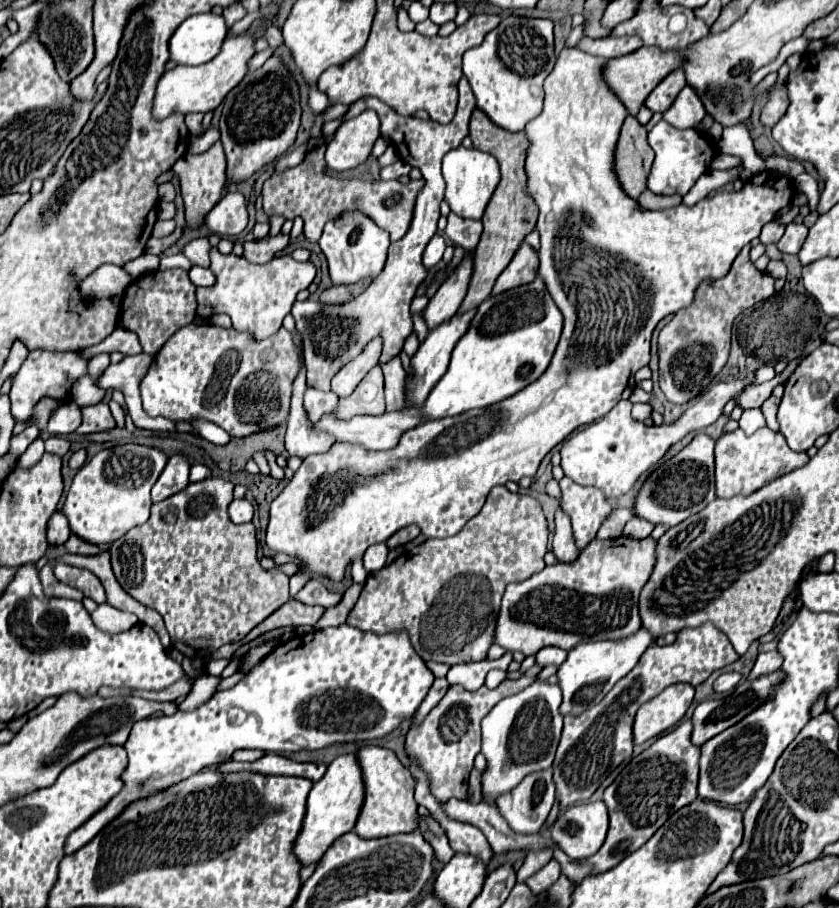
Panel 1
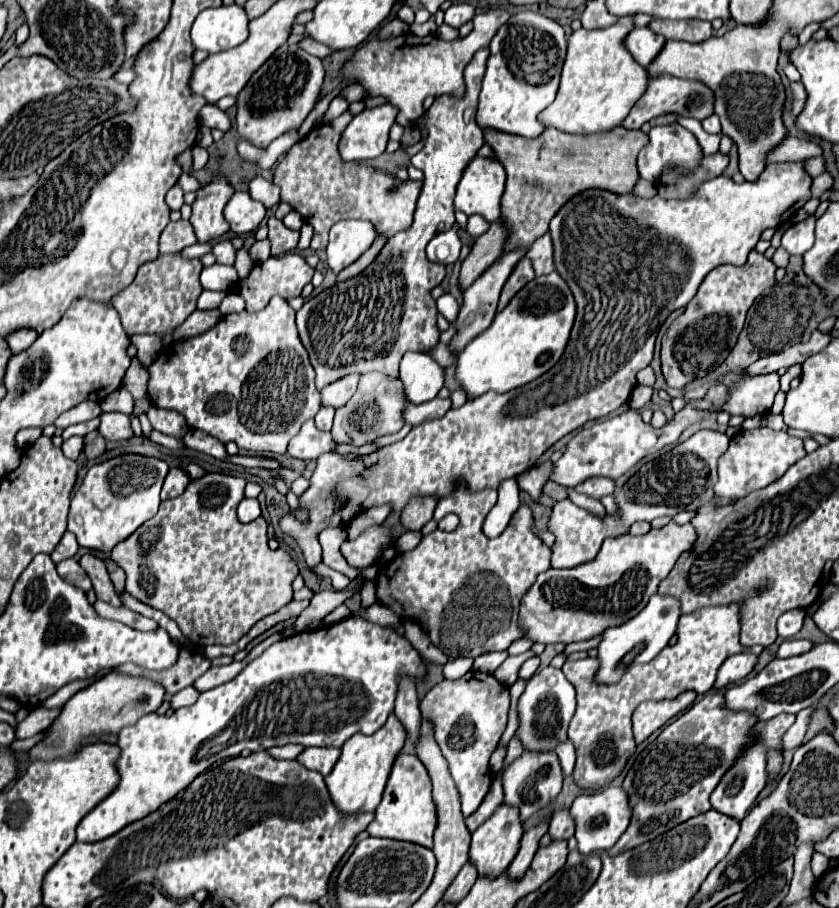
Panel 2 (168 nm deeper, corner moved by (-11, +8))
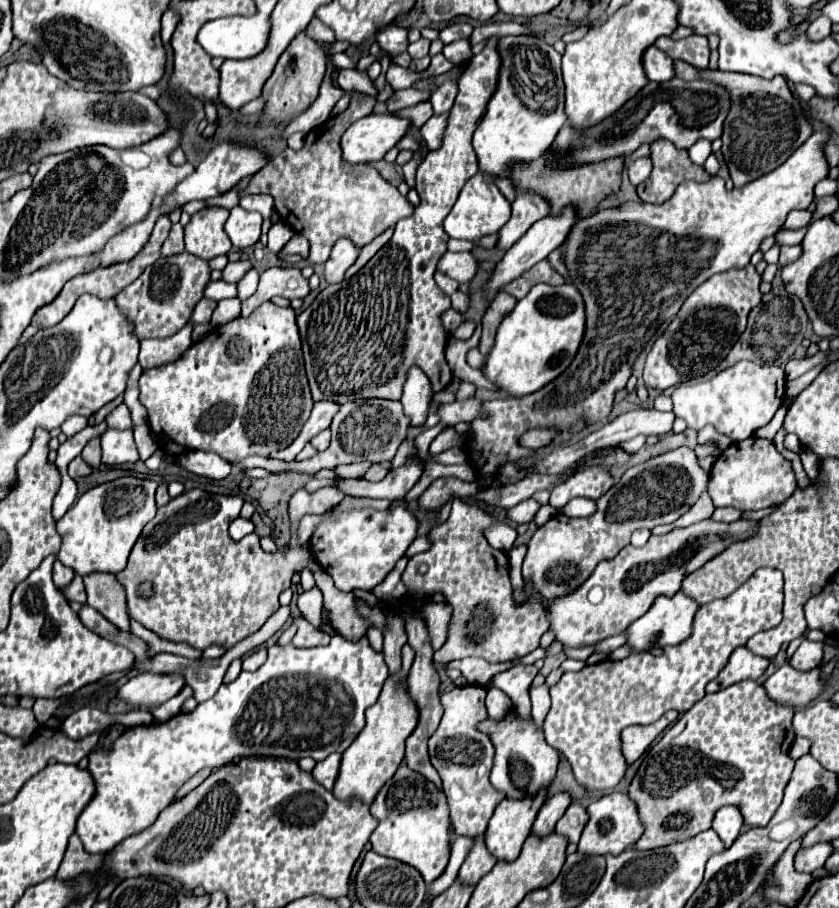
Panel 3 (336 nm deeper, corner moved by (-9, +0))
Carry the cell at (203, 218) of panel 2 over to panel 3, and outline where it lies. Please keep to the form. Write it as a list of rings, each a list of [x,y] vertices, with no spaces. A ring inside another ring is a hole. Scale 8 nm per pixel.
[[[207,207],[195,213],[185,227],[185,251],[199,259],[213,259],[217,255],[227,255],[231,241],[223,231],[229,211],[223,207]]]

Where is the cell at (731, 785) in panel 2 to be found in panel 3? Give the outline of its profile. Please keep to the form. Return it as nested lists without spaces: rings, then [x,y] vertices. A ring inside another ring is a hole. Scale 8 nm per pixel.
[[[721,807],[717,811],[717,815],[713,819],[713,829],[721,837],[725,849],[729,849],[733,845],[733,841],[737,839],[741,825],[743,825],[743,817],[737,807]]]

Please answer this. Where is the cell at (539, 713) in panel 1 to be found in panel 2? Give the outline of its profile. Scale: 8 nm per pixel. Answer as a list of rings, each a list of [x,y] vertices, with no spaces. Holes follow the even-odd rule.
[[[545,667],[527,681],[527,687],[517,701],[517,713],[519,727],[515,737],[521,741],[523,749],[533,753],[555,751],[559,743],[567,741],[567,725],[575,715],[575,687],[563,677],[561,669]]]

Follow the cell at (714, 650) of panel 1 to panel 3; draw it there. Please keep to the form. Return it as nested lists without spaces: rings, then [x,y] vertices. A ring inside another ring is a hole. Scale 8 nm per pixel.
[[[763,567],[763,569],[757,569],[753,573],[753,577],[749,577],[749,581],[745,581],[733,595],[725,597],[725,599],[717,599],[717,601],[711,601],[709,605],[701,605],[699,611],[697,611],[697,617],[695,617],[695,625],[693,625],[693,633],[689,639],[685,639],[683,643],[675,645],[675,647],[665,647],[663,653],[659,657],[653,657],[653,655],[647,655],[647,653],[637,653],[637,655],[629,655],[627,659],[621,659],[621,661],[601,661],[601,663],[595,663],[595,665],[587,665],[583,667],[581,671],[577,673],[565,673],[557,685],[551,685],[549,691],[551,691],[551,709],[545,717],[545,723],[543,723],[543,731],[545,731],[545,739],[551,747],[555,747],[559,753],[563,753],[567,757],[567,761],[571,763],[573,767],[573,773],[575,773],[575,779],[585,785],[587,789],[613,789],[621,777],[625,775],[625,769],[627,769],[627,763],[621,755],[621,731],[629,725],[649,725],[649,723],[655,723],[663,713],[675,709],[679,713],[685,713],[689,711],[699,699],[703,699],[705,695],[705,685],[715,679],[719,675],[719,671],[727,665],[729,661],[729,655],[739,647],[739,645],[745,645],[755,633],[759,631],[767,631],[771,627],[777,627],[781,623],[781,609],[783,609],[783,573],[777,571],[777,569],[771,569],[771,567]]]

